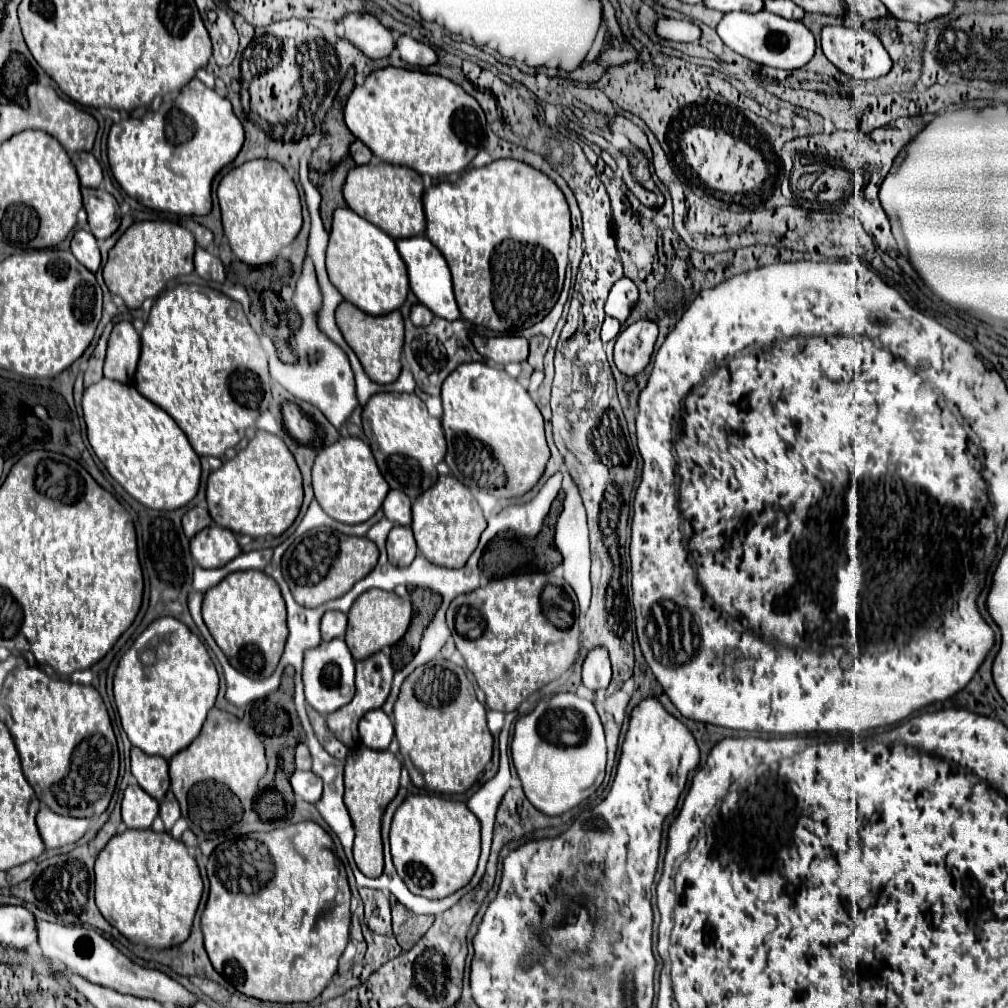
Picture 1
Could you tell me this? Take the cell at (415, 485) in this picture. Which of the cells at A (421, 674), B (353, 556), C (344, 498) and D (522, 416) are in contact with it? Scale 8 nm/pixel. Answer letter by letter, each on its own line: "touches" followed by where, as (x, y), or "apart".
A: apart
B: apart
C: touches (382, 475)
D: touches (444, 437)

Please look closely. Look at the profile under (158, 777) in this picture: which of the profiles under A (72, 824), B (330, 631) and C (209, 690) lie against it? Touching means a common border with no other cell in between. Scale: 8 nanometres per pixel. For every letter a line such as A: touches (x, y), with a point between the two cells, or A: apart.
A: apart
B: apart
C: touches (151, 754)

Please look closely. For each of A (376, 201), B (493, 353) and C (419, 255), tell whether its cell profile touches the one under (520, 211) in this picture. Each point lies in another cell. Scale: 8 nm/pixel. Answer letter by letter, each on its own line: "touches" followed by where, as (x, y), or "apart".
A: touches (424, 211)
B: touches (504, 333)
C: touches (449, 270)

